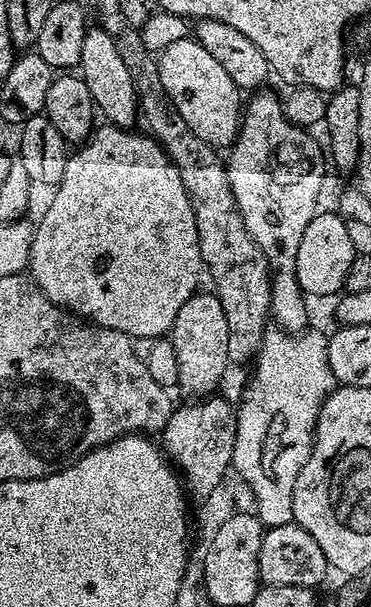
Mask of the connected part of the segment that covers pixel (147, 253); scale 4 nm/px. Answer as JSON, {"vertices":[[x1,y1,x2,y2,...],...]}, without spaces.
{"vertices":[[100,123,93,128,92,136,87,142,79,146,80,149,71,154,66,163,66,175,62,175,60,184,55,186,52,202,48,210,40,217,40,226,35,226,32,235,32,246,28,259,27,272,38,288,43,291,55,305,70,310,77,317,92,322,94,325,110,327,114,331,122,331,130,338,150,337,157,338,165,336,171,330,174,319,178,319,178,311,186,299,197,292,202,275,202,264,199,255,198,230,195,223,194,207,188,198,187,189,183,186,182,176,179,175,178,167,168,157,163,147,156,141,155,137,147,132,132,133,131,128,122,125,110,125]]}

